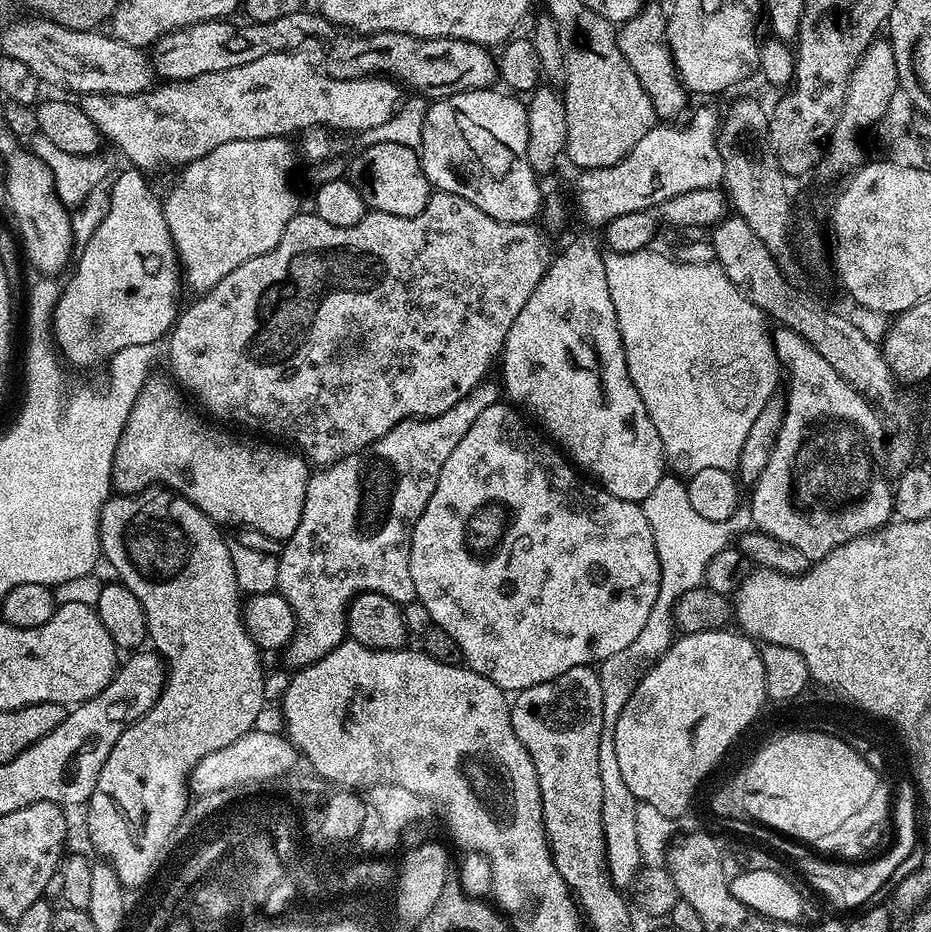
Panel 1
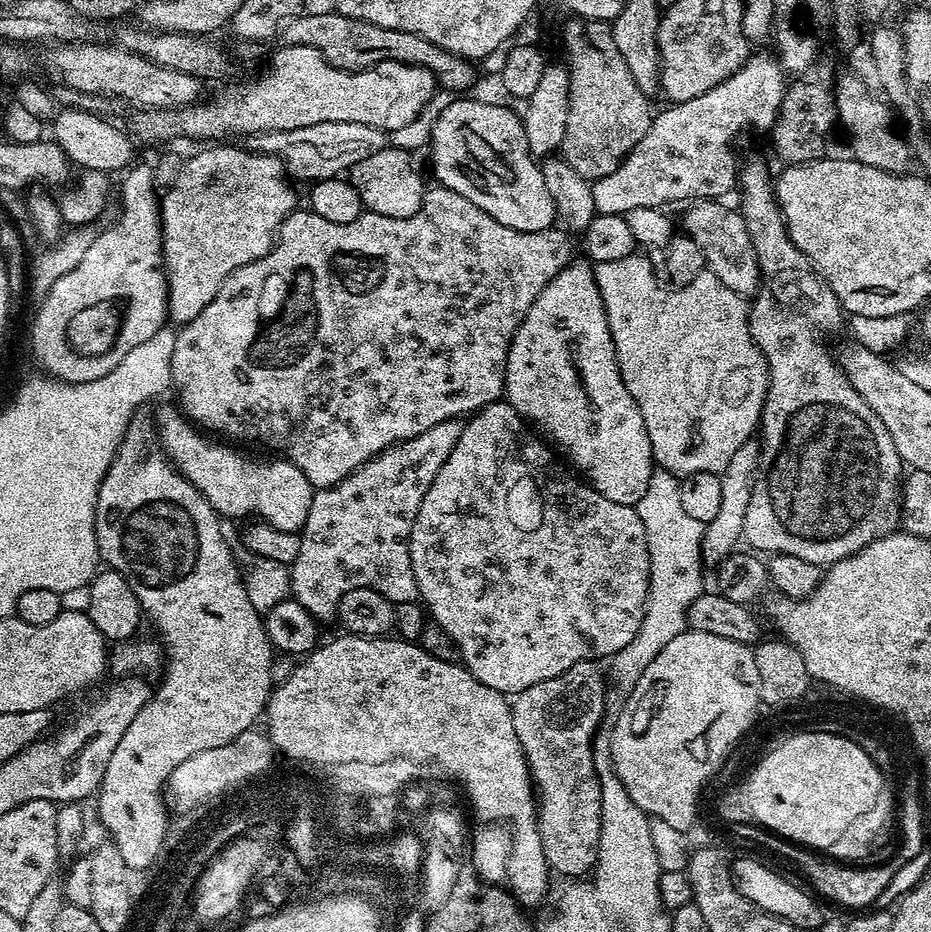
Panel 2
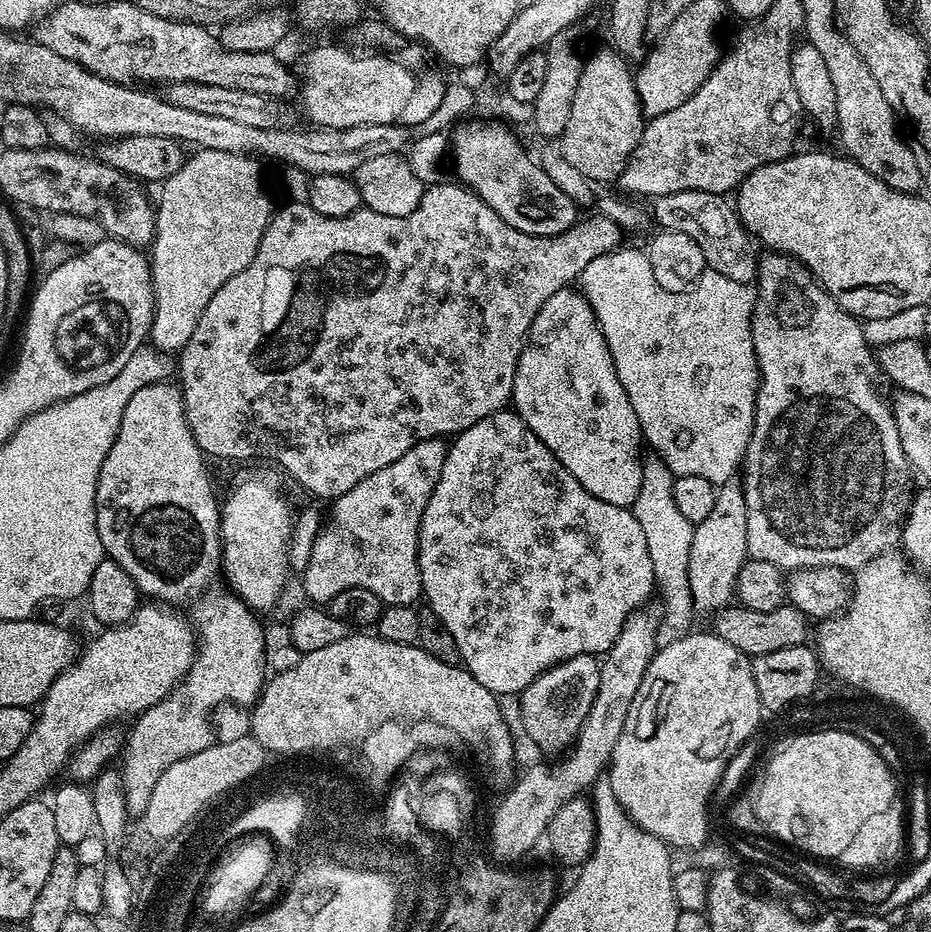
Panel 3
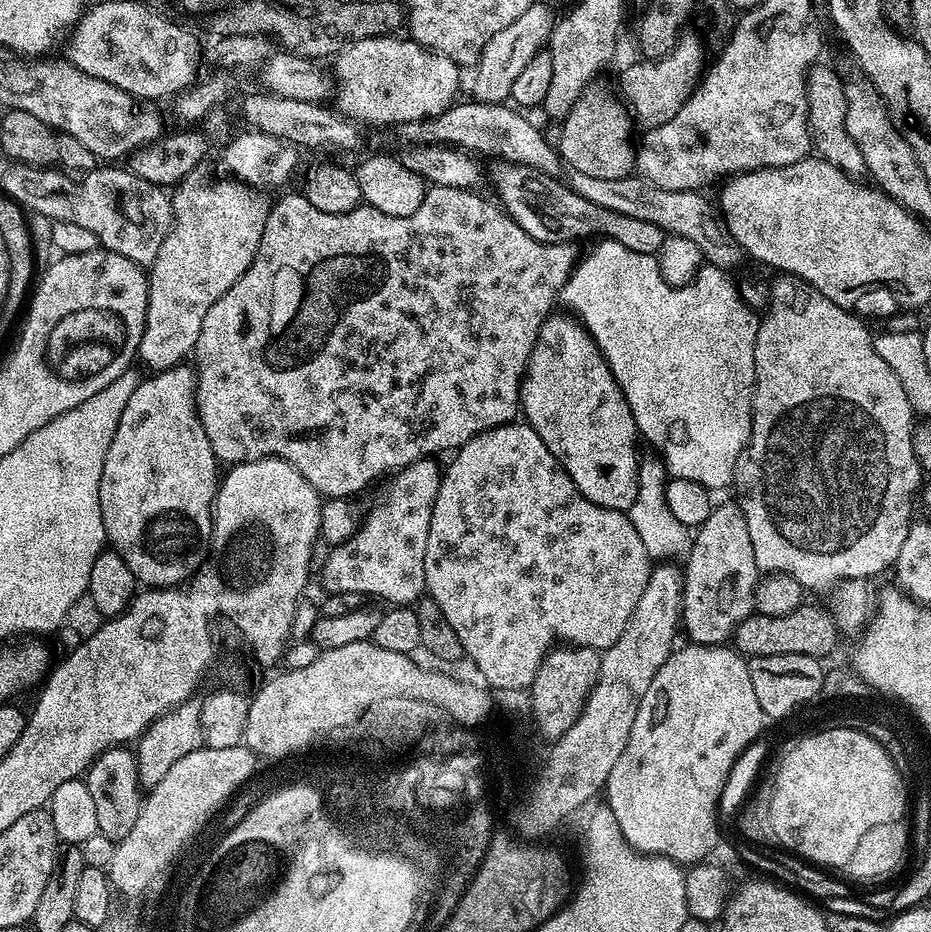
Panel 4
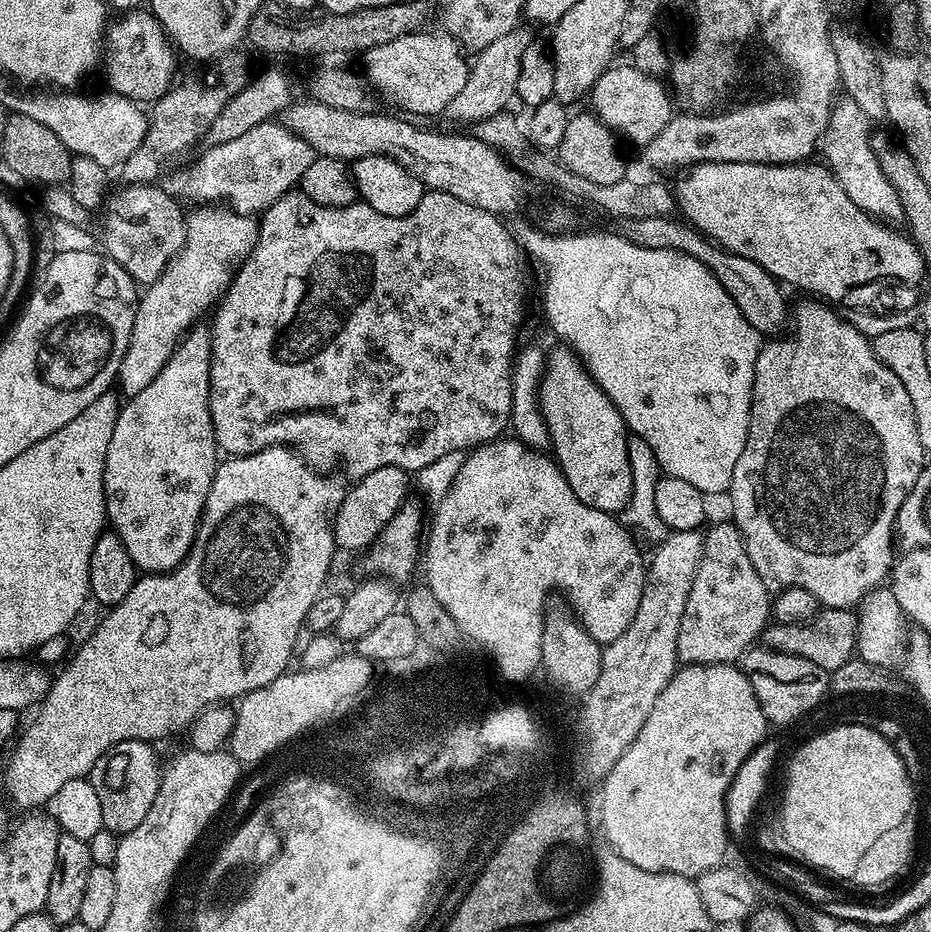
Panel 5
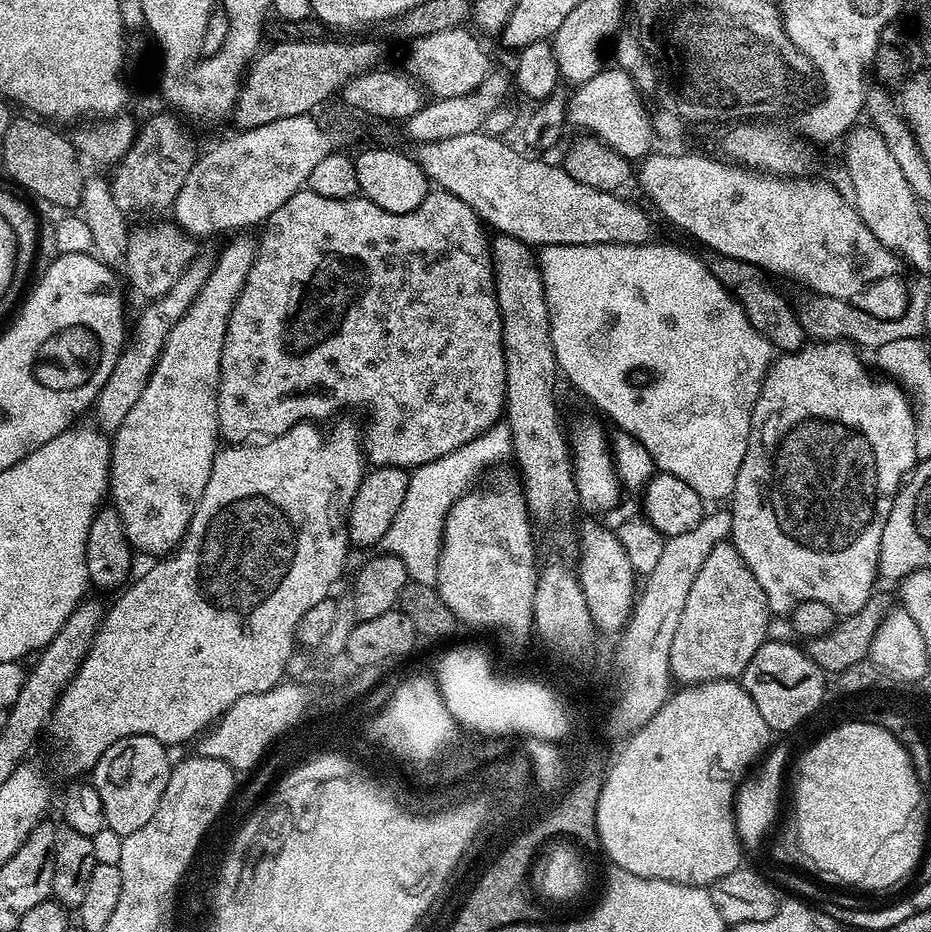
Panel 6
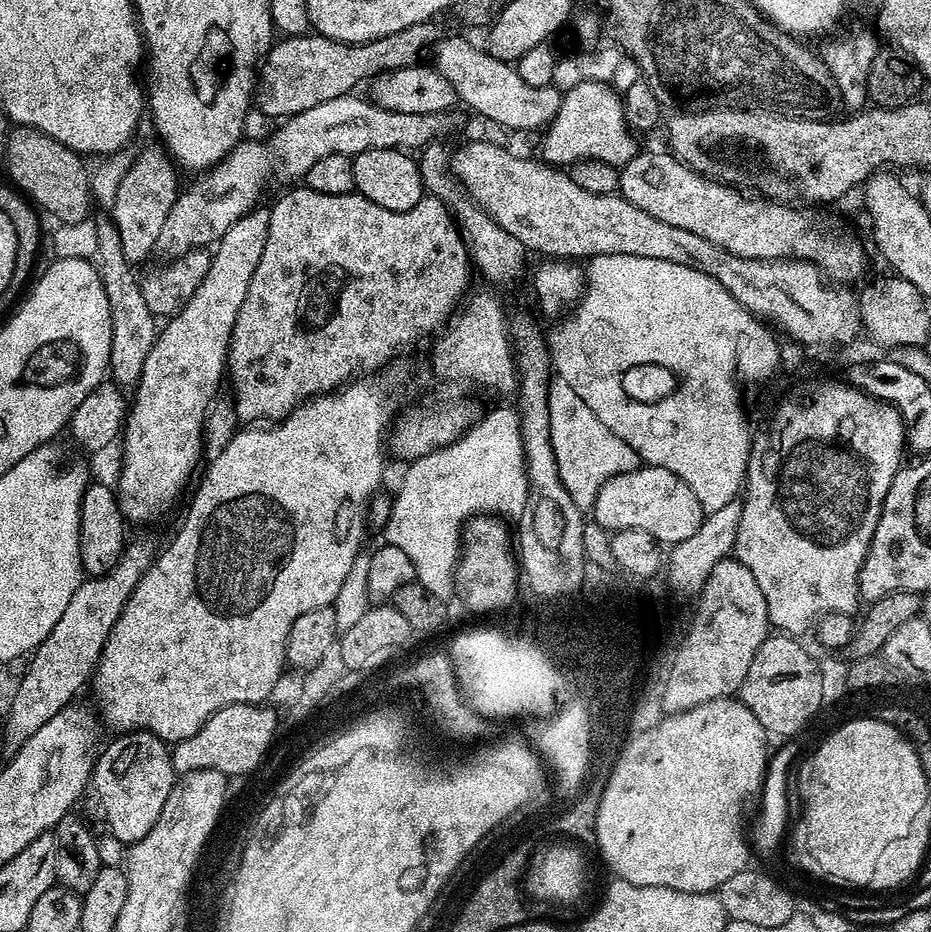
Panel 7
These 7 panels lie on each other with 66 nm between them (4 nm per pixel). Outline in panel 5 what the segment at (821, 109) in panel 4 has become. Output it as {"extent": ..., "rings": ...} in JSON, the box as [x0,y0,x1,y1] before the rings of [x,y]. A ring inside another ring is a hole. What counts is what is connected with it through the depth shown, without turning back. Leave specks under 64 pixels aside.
{"extent":[818,99,904,221],"rings":[[[837,99],[832,105],[828,128],[820,137],[818,145],[819,151],[824,151],[823,163],[840,183],[842,190],[850,194],[850,202],[854,202],[854,206],[858,206],[863,212],[869,212],[877,220],[903,221],[904,210],[902,202],[898,202],[898,190],[890,186],[887,175],[882,170],[877,149],[872,149],[872,136],[868,133],[868,127],[868,117],[860,115],[854,100]]]}

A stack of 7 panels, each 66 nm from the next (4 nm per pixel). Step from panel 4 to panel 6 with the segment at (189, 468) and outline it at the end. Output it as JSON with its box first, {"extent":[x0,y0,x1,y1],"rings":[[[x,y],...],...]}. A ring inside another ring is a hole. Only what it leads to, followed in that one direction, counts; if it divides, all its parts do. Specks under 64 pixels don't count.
{"extent":[108,234,257,558],"rings":[[[252,234],[233,235],[230,239],[233,240],[221,250],[220,257],[215,257],[202,290],[198,290],[186,314],[174,322],[170,334],[166,334],[166,342],[146,382],[146,390],[142,390],[138,402],[134,402],[130,414],[122,418],[122,426],[116,428],[110,440],[108,492],[111,507],[120,516],[128,543],[137,553],[145,552],[151,558],[163,558],[179,548],[180,540],[190,526],[198,498],[202,498],[202,490],[206,482],[210,482],[210,470],[218,451],[216,440],[220,436],[216,399],[228,316],[236,305],[238,294],[246,282],[246,274],[250,274],[250,266],[256,257],[257,237],[248,235]]]}

